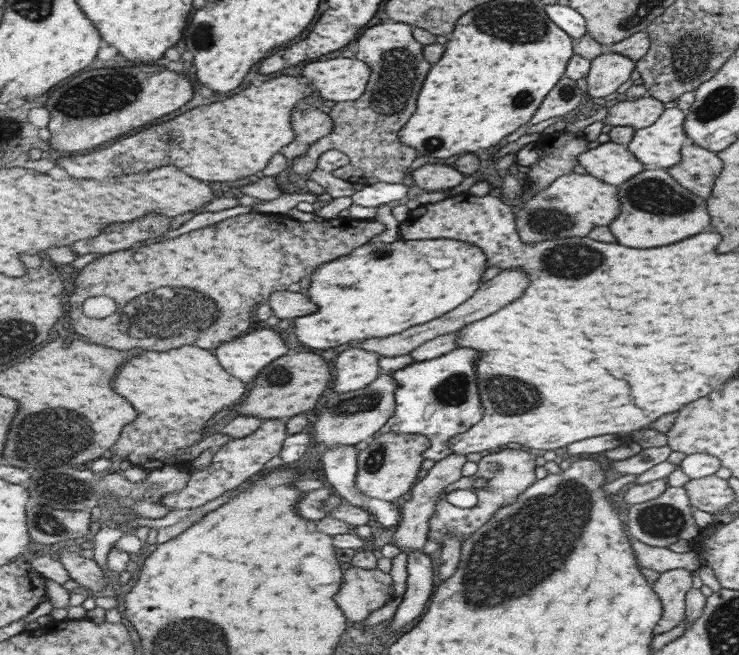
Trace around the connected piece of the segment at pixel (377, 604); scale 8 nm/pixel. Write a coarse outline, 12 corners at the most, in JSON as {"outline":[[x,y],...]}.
{"outline":[[379,569],[345,571],[343,612],[366,623],[397,599],[394,580]]}

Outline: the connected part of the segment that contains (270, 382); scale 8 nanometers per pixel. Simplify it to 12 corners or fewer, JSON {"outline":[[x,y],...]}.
{"outline":[[320,354],[276,360],[240,414],[291,419],[334,380]]}

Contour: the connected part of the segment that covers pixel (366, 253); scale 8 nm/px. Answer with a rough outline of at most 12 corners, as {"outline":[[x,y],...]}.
{"outline":[[368,244],[312,279],[310,348],[386,338],[480,291],[482,247]]}

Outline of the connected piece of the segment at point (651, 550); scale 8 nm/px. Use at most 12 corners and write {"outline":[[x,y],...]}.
{"outline":[[630,537],[638,564],[654,572],[696,571],[703,554],[676,553]]}

